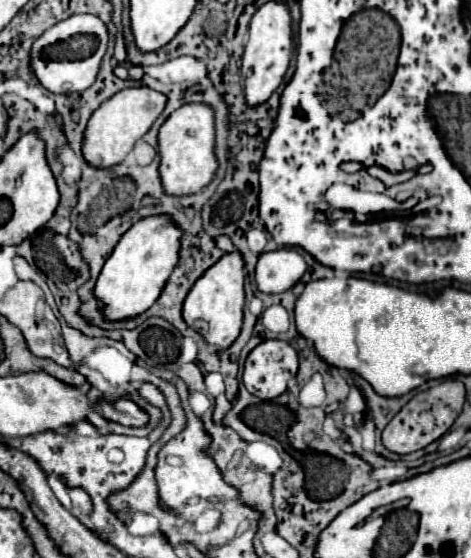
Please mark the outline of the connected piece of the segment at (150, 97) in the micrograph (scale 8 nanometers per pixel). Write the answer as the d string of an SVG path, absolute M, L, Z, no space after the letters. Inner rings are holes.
M147 86L141 88L125 88L117 92L113 98L105 100L89 118L87 128L83 132L83 158L93 168L111 168L121 164L125 156L133 150L135 142L153 126L157 114L165 108L165 96L149 90Z

